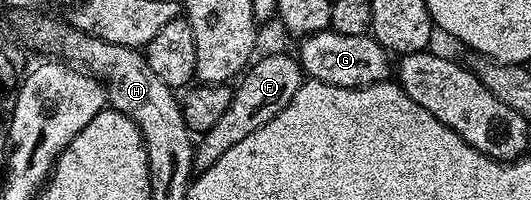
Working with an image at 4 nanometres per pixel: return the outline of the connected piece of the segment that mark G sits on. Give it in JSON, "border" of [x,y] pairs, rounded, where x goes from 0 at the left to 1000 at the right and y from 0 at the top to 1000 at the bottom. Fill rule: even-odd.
{"border":[[[616,145],[569,185],[561,220],[565,230],[559,295],[565,340],[588,400],[644,440],[674,440],[719,415],[734,385],[731,380],[734,265],[695,170],[650,175]]]}

